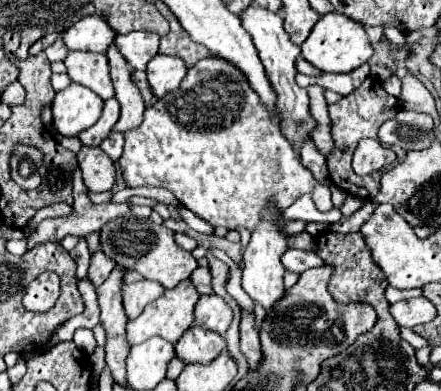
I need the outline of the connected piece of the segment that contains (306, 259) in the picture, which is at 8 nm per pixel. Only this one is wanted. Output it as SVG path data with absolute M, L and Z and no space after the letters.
M288 249L282 255L282 265L286 271L294 271L294 273L302 273L310 267L318 267L322 265L322 259L316 253L310 251L302 251L302 249Z

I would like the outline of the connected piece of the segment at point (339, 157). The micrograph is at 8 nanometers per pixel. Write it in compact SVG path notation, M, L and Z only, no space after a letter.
M368 77L358 89L354 89L350 95L342 97L338 103L330 105L330 119L332 119L332 139L334 139L334 149L332 153L326 157L328 161L328 171L330 171L330 179L332 183L336 183L340 189L344 189L346 193L354 195L354 197L362 197L362 199L372 199L378 189L380 189L381 171L373 172L371 175L356 175L350 167L352 163L352 155L356 149L356 143L364 137L377 139L378 129L384 121L392 119L398 111L400 111L400 103L396 97L388 95L380 81L376 81L374 77Z

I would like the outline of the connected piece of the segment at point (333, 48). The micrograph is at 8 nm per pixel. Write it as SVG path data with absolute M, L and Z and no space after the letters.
M328 13L318 19L310 37L302 43L302 57L324 73L350 73L372 57L372 45L362 25L340 13Z

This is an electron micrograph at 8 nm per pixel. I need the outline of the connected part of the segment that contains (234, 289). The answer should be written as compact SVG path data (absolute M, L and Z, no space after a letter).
M212 249L212 253L215 257L225 262L231 272L230 279L226 285L227 292L237 301L237 303L246 311L254 312L254 302L250 296L243 290L241 286L241 269L238 264L230 257L228 257L223 251L219 249Z

